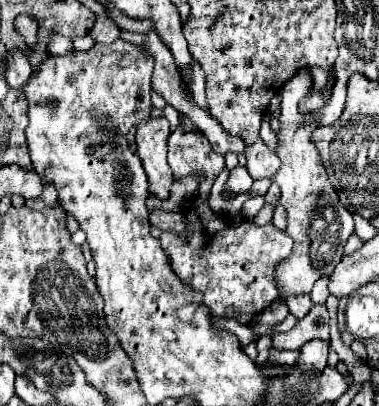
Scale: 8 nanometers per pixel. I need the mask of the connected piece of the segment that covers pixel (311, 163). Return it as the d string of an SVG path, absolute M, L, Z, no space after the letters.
M310 69L296 71L296 75L292 75L280 91L282 131L278 133L280 147L276 153L282 161L282 167L278 169L274 181L280 185L280 203L286 207L288 215L286 233L294 239L292 255L280 261L276 267L276 279L282 291L280 299L286 299L294 293L310 293L316 279L334 271L338 259L342 259L346 239L354 233L352 213L338 201L338 193L334 191L328 171L318 155L316 143L312 141L312 133L318 123L312 121L312 113L304 113L298 107L300 101L310 93L314 93L314 77Z

